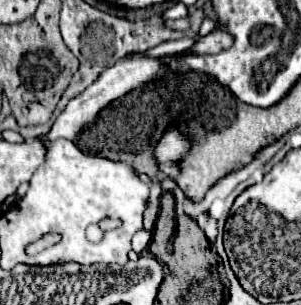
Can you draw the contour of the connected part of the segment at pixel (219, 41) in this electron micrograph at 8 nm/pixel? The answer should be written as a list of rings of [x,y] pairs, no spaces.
[[[217,29],[211,35],[199,39],[189,51],[195,51],[195,53],[217,53],[221,49],[227,49],[231,43],[233,43],[233,37],[229,33],[223,33],[223,31]]]

